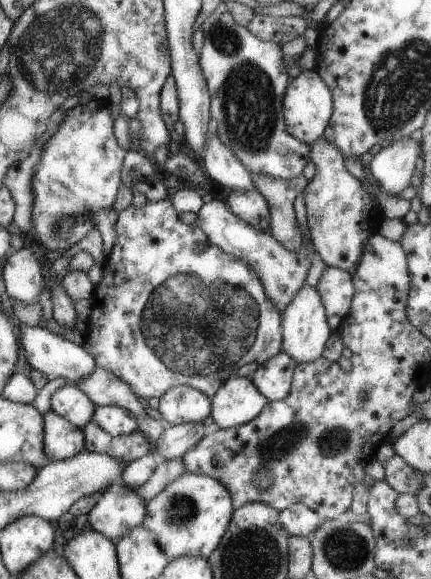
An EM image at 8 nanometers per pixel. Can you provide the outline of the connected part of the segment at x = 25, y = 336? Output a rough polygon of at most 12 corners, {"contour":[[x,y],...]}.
{"contour":[[24,324],[28,363],[49,380],[77,385],[94,357],[48,328]]}

